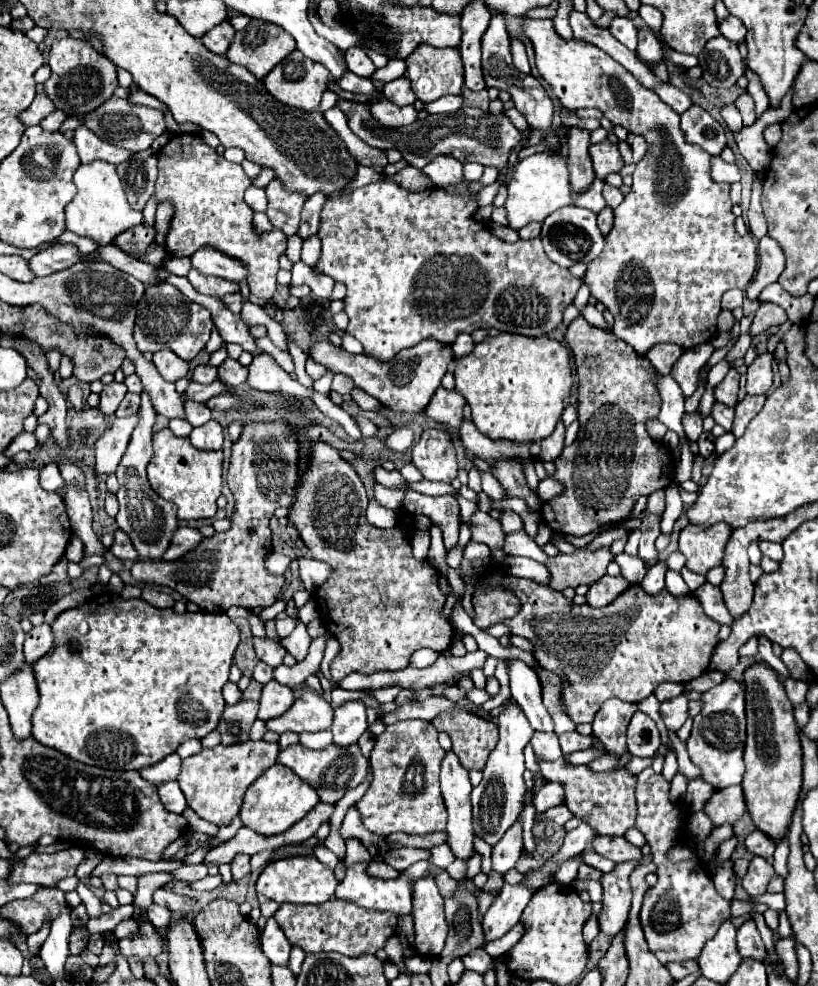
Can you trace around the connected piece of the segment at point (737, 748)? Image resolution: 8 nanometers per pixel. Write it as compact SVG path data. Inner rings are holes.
M729 674L725 680L711 690L701 694L701 712L693 718L693 730L687 740L687 754L691 762L701 770L701 780L711 784L715 790L741 784L745 764L745 692L743 686Z

